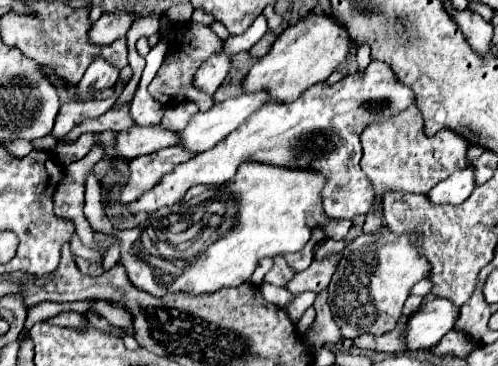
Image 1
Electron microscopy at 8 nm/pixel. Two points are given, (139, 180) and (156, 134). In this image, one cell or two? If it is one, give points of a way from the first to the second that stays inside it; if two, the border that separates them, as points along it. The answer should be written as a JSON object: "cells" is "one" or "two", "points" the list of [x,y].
{"cells":"two","points":[[130,161],[132,158],[137,158],[138,156],[146,155],[152,152],[157,152],[162,148],[167,148],[168,146],[175,146],[178,142]]}

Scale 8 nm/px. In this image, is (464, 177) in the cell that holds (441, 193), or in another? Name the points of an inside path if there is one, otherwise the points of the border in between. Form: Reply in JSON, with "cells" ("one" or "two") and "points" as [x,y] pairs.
{"cells":"one","points":[[450,187]]}

